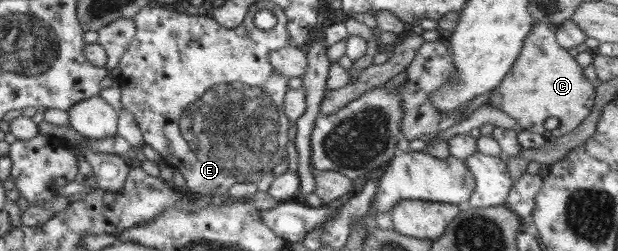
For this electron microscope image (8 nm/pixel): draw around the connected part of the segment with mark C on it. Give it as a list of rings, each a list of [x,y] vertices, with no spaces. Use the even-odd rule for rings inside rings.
[[[535,22],[532,25],[516,61],[487,101],[490,107],[514,118],[523,130],[541,134],[548,139],[578,128],[594,107],[597,84],[586,78],[576,59],[558,44],[556,29],[557,25],[550,22]],[[548,118],[558,118],[556,129],[545,128],[544,123]]]

